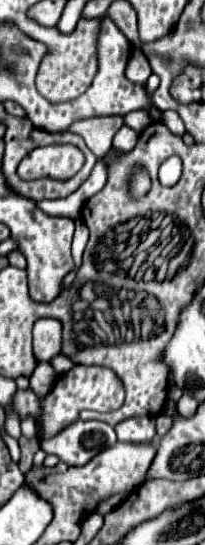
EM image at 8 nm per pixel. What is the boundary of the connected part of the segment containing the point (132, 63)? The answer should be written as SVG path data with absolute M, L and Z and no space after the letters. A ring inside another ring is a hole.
M135 49L135 51L131 53L129 63L127 63L125 77L129 77L129 81L135 81L135 83L145 85L145 81L149 79L149 75L151 75L151 69L149 69L149 63L147 63L145 55L143 55L139 49Z

